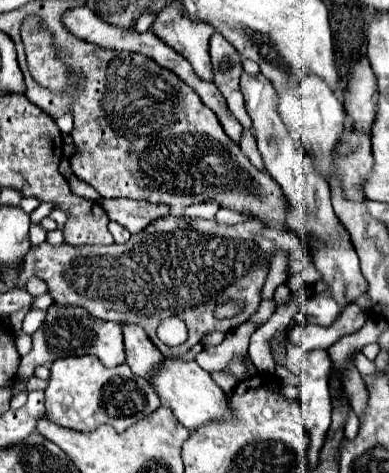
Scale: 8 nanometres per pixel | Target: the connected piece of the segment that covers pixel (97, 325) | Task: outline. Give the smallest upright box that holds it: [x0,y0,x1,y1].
[18,305,124,379]

